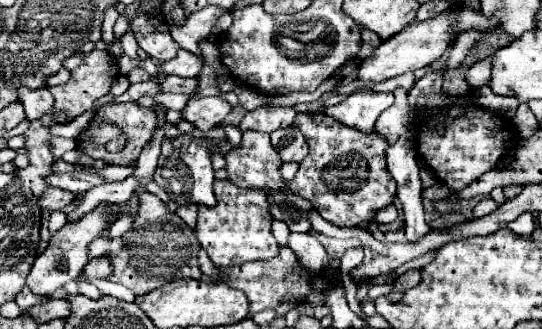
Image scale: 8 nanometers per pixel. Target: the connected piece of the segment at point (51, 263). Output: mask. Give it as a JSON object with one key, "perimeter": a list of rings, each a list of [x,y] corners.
{"perimeter":[[[98,205],[92,213],[88,213],[82,221],[78,223],[66,223],[52,239],[50,245],[46,247],[46,251],[36,257],[32,271],[28,275],[26,285],[30,287],[30,291],[34,295],[44,295],[48,297],[50,293],[54,293],[56,289],[60,289],[64,283],[76,279],[80,275],[80,271],[86,265],[86,253],[88,253],[88,245],[92,239],[96,239],[104,229],[108,229],[108,221],[106,221],[106,205]]]}

